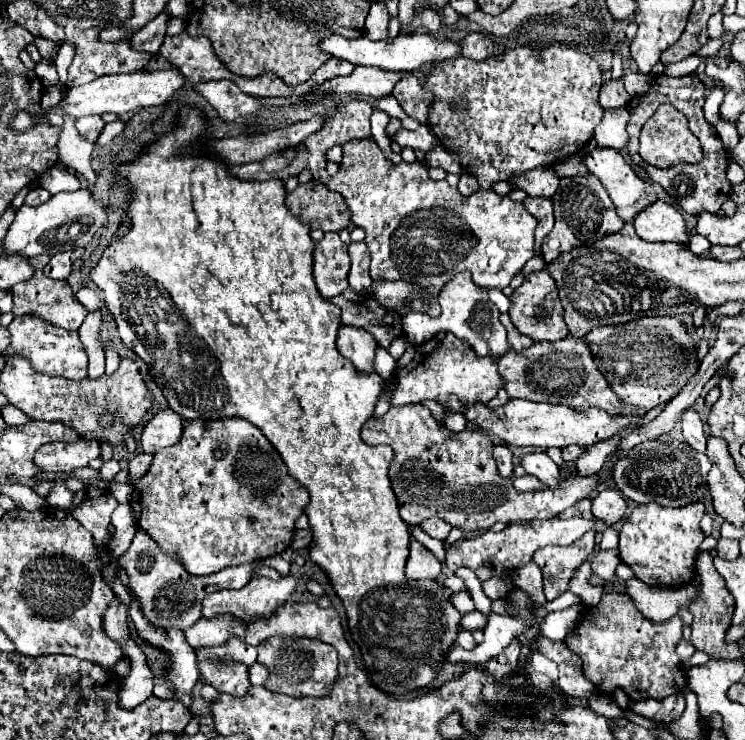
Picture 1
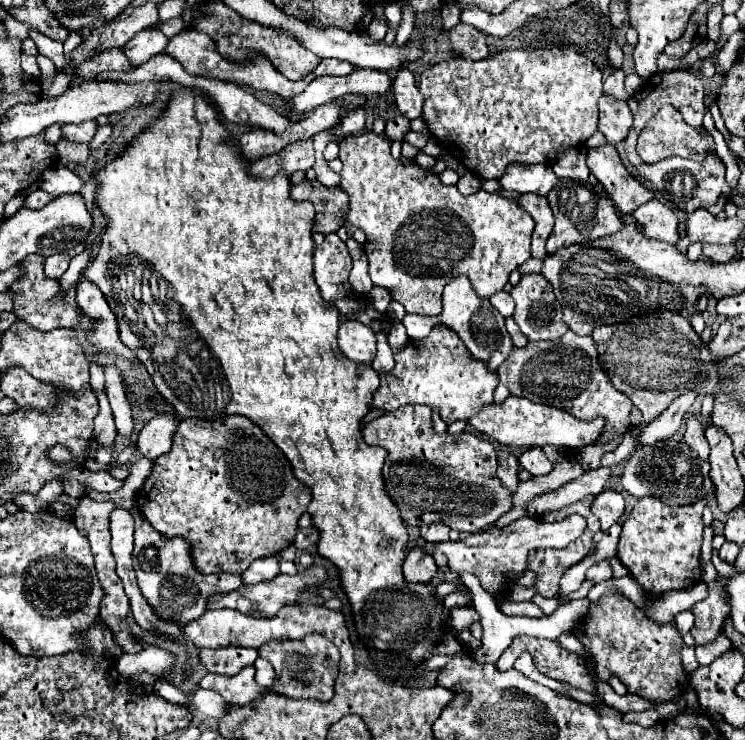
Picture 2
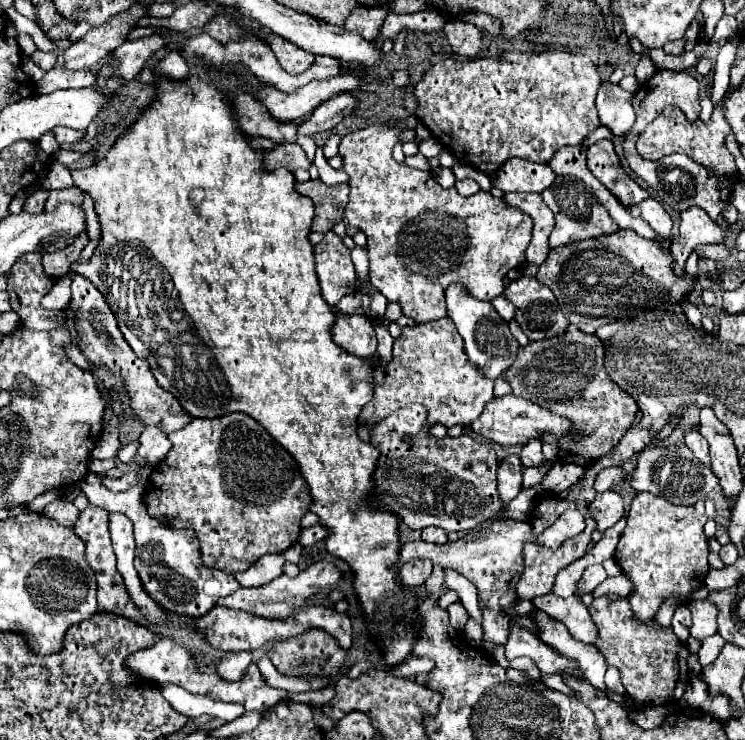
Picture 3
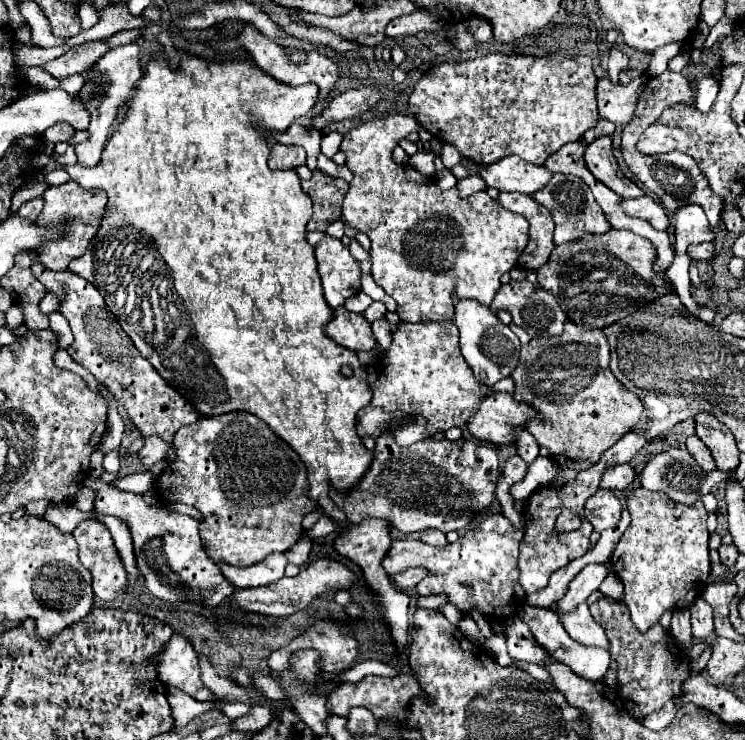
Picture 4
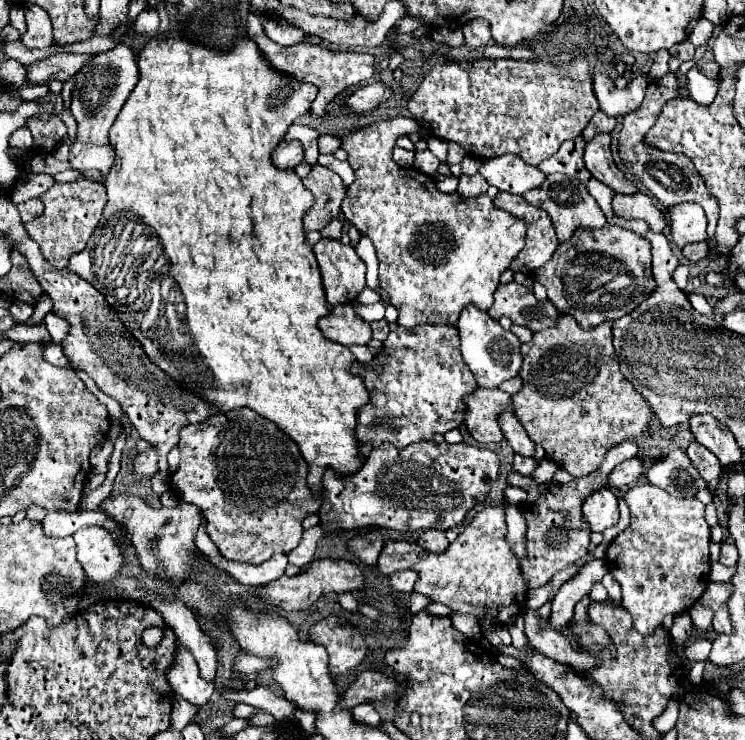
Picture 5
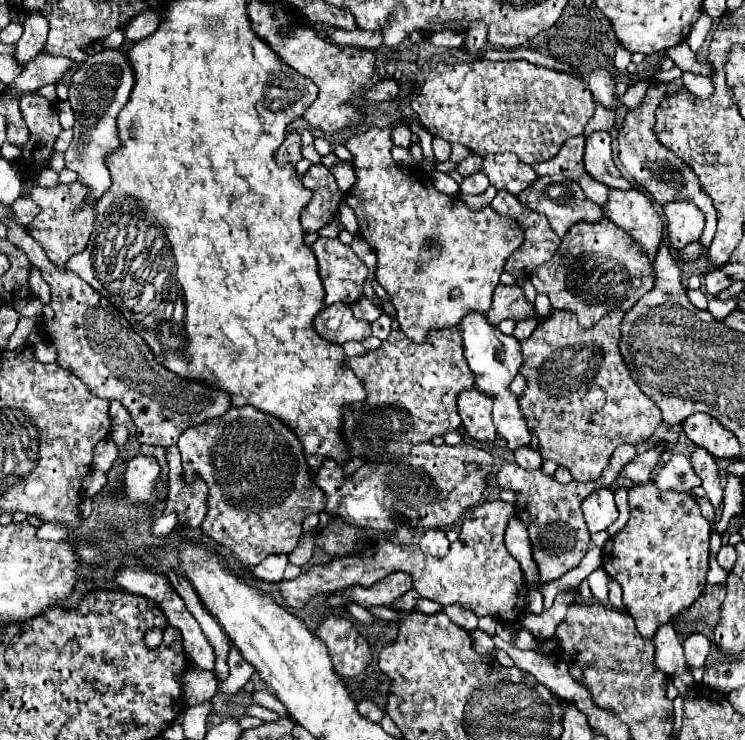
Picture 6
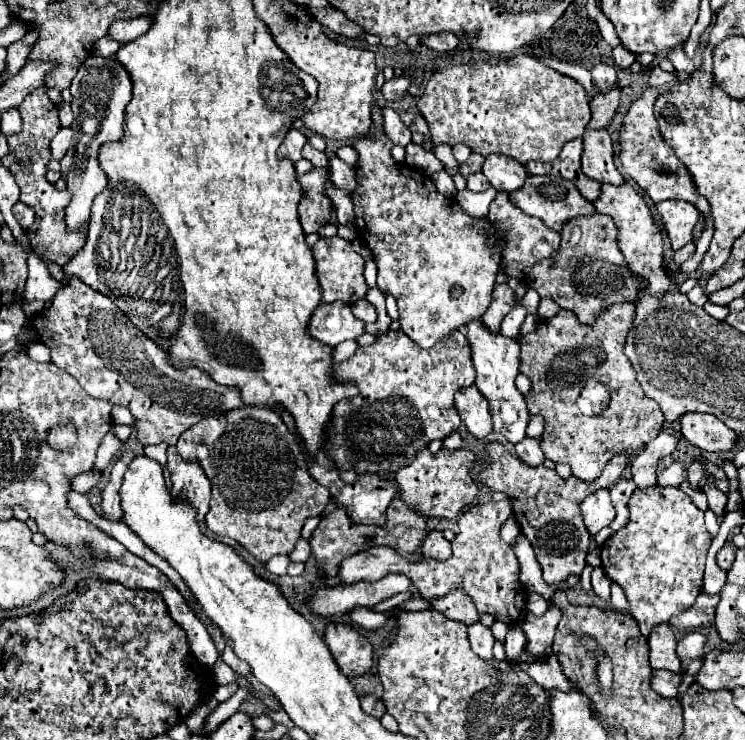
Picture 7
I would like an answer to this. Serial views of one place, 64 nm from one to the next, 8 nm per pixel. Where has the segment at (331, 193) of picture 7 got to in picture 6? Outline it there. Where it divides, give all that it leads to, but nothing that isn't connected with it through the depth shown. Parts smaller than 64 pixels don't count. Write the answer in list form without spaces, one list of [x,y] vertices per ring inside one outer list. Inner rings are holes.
[[[344,198],[340,200],[338,216],[340,216],[340,224],[342,224],[348,232],[352,232],[352,234],[356,234],[356,232],[358,232],[358,224],[356,224],[356,218],[354,218],[354,210],[350,210],[350,206],[346,204],[346,200],[344,200]]]

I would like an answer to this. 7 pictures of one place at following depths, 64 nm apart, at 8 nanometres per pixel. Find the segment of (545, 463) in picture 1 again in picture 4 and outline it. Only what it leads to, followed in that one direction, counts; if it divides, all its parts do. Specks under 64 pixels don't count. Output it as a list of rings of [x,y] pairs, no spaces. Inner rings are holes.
[[[514,428],[514,432],[516,432],[514,444],[518,448],[518,456],[522,460],[526,460],[528,464],[532,464],[536,460],[536,456],[538,456],[538,450],[540,450],[538,442],[524,428]]]

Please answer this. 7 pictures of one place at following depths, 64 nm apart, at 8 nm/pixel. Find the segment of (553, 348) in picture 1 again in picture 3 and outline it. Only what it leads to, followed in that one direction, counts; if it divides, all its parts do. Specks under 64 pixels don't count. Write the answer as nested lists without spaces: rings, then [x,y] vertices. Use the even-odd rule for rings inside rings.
[[[574,324],[568,326],[564,336],[528,342],[528,346],[520,348],[504,378],[510,382],[514,396],[548,408],[574,426],[576,434],[572,438],[556,438],[550,434],[548,440],[542,440],[544,444],[556,446],[558,462],[588,468],[620,442],[638,414],[636,400],[604,368],[604,342],[596,334],[578,330]]]

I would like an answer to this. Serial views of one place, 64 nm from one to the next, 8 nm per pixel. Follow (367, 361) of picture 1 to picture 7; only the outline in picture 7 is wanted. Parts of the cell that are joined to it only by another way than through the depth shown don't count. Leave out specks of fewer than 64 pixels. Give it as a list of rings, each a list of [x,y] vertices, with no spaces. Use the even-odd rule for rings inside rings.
[[[344,302],[320,304],[308,324],[312,338],[326,346],[336,346],[344,340],[354,340],[364,332],[364,322],[356,320],[350,306]]]

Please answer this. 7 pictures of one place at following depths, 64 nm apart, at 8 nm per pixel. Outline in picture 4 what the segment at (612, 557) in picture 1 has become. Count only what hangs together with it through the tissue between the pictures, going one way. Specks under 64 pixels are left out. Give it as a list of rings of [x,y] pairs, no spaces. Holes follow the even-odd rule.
[[[588,564],[580,570],[580,574],[568,584],[566,594],[556,602],[558,614],[572,612],[580,602],[584,602],[594,590],[598,590],[600,582],[608,574],[604,564]]]

